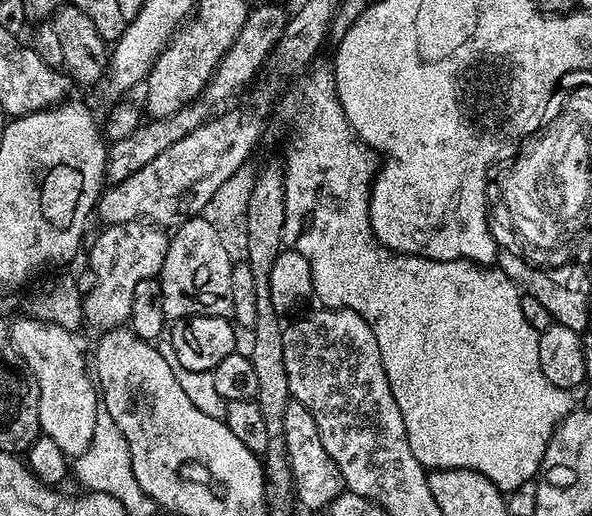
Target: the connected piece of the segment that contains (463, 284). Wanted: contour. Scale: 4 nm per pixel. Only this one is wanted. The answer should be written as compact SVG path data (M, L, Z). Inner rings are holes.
M315 63L305 73L306 77L299 82L298 88L290 92L290 105L286 112L290 115L290 141L286 144L286 164L284 163L284 234L282 239L287 249L304 254L308 258L312 270L313 295L319 296L327 309L350 308L356 314L363 316L364 321L372 328L380 346L380 357L383 359L384 370L387 372L388 383L392 396L400 408L404 418L404 429L407 430L408 444L412 453L427 470L439 468L467 468L484 474L494 483L503 494L511 494L517 488L533 481L539 475L542 459L546 453L548 442L552 438L554 429L570 415L575 407L574 400L567 389L552 386L548 378L544 378L544 370L540 370L540 342L539 332L528 326L528 318L524 318L522 309L523 293L514 281L507 278L497 267L482 267L471 260L430 260L426 256L407 256L405 254L391 254L383 248L370 228L370 186L376 175L376 153L368 148L366 143L359 140L358 135L350 128L344 110L338 101L338 91L334 85L334 73L331 65Z

